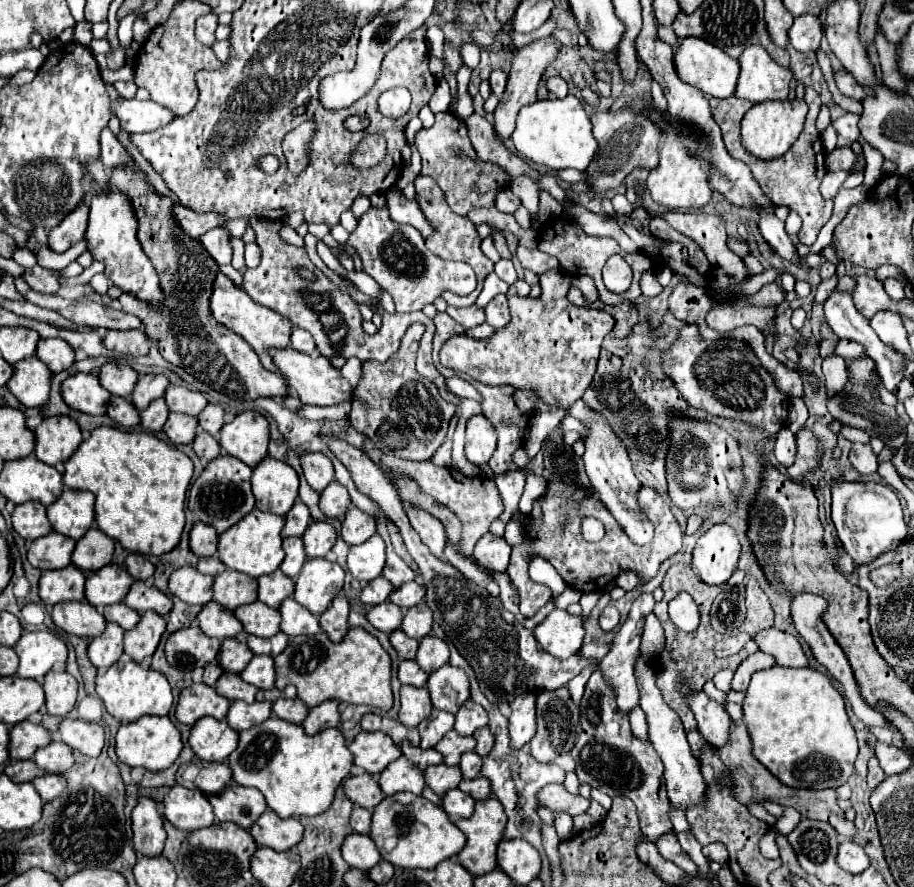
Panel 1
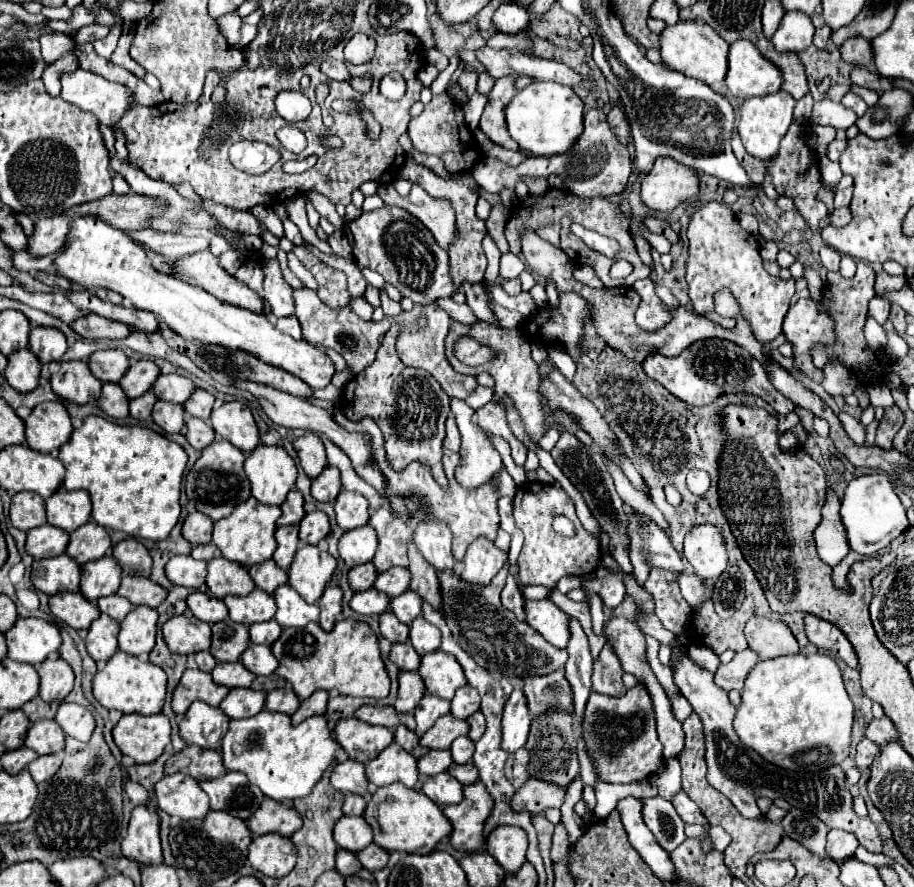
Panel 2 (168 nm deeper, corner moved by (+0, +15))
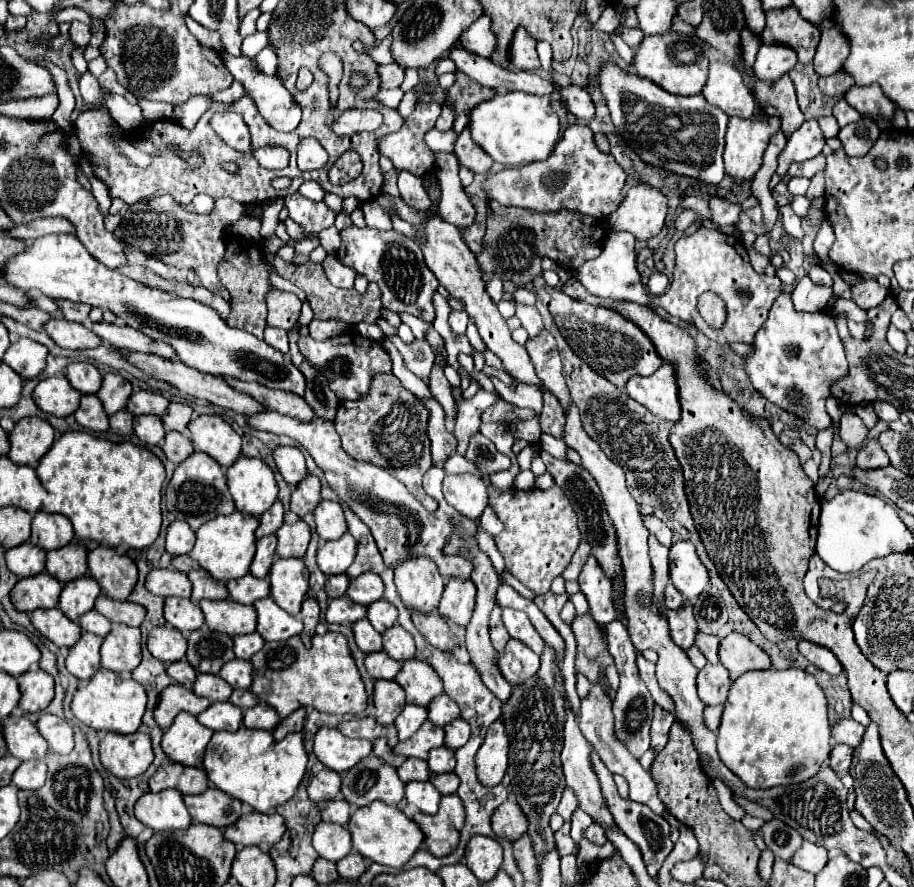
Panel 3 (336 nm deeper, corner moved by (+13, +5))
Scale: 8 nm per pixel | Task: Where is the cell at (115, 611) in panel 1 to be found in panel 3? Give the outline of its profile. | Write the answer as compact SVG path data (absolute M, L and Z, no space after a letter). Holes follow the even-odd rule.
M89 610L87 614L83 614L79 618L79 624L85 632L93 632L93 634L99 634L105 638L105 634L109 634L111 630L111 622L103 616L103 614L97 614L97 610Z

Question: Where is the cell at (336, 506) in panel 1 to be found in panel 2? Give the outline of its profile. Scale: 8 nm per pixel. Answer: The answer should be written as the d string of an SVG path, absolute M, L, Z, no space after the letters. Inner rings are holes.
M326 466L318 478L312 480L312 496L318 502L334 502L340 494L340 472L334 466Z

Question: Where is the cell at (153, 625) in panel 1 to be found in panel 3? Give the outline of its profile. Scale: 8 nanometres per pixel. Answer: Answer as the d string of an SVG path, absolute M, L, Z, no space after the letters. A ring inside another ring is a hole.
M113 624L101 646L101 666L125 674L141 662L141 630L127 624Z

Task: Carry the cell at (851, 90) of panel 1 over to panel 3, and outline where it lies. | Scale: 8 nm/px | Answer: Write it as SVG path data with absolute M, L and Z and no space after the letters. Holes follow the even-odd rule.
M877 84L873 86L853 86L845 96L843 96L855 110L859 110L861 114L867 112L871 116L887 116L891 120L891 114L895 110L893 102L889 102L889 98L885 98L885 94L881 92L881 88Z

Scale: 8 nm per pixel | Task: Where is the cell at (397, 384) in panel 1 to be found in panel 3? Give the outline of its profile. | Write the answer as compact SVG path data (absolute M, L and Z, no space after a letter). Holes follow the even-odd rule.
M375 374L371 378L369 394L359 400L343 400L337 408L335 430L341 438L343 450L361 462L369 462L389 470L397 480L401 480L409 492L429 510L437 510L437 500L425 494L421 486L423 474L433 466L429 438L427 438L427 422L429 410L419 402L415 394L411 394L399 378L393 374Z

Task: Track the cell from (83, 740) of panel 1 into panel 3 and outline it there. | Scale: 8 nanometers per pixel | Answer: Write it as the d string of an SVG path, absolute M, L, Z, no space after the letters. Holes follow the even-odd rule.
M43 714L37 722L39 732L57 754L69 754L73 750L73 728L55 714Z

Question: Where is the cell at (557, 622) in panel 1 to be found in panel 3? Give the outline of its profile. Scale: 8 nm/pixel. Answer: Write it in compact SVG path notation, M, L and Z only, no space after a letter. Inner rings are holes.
M503 608L503 624L507 628L507 632L511 634L511 638L521 640L523 644L527 644L535 654L541 654L545 648L543 638L537 634L535 626L529 622L527 614L521 610L513 610L513 608Z

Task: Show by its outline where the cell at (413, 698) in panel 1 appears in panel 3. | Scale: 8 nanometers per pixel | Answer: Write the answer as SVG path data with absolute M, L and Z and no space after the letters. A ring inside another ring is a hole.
M393 680L393 682L375 682L375 708L377 716L375 720L381 726L389 726L395 722L395 718L405 708L405 690Z

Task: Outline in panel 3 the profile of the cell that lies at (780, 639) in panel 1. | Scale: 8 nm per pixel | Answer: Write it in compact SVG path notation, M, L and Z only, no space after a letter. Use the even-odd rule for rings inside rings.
M731 632L721 640L719 660L729 670L731 680L739 678L749 670L771 668L771 656L747 636L737 632Z

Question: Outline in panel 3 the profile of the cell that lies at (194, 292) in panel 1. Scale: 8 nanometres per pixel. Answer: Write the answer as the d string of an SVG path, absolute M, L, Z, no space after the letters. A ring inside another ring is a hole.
M225 376L225 382L231 388L235 388L237 392L249 394L259 404L263 404L267 410L287 414L287 416L293 416L293 418L303 418L303 420L309 420L309 418L315 416L311 406L297 394L289 394L289 392L283 392L283 390L269 390L269 388L257 384L257 382L241 382L241 380L229 378L229 376Z

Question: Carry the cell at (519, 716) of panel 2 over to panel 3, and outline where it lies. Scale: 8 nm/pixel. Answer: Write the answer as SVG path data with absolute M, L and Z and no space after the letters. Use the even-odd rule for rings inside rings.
M495 720L489 726L487 736L475 756L477 778L485 786L493 786L503 780L507 770L507 752L509 752L509 738L505 734L505 726L501 720Z

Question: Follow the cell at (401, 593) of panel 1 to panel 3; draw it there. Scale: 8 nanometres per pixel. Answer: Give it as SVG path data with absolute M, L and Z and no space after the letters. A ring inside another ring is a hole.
M365 572L365 574L361 574L359 578L355 578L351 582L347 596L353 602L359 602L359 604L369 606L369 604L381 600L383 598L383 592L385 592L385 584L383 584L381 576L375 574L375 572Z

